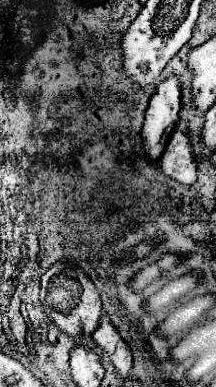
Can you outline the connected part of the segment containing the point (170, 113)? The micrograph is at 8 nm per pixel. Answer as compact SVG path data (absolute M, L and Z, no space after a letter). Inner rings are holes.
M169 76L165 82L157 86L157 92L149 100L149 108L145 110L145 122L141 128L141 140L143 140L143 150L149 162L157 162L165 150L165 144L169 142L169 136L179 120L177 112L181 108L181 88L175 76Z

